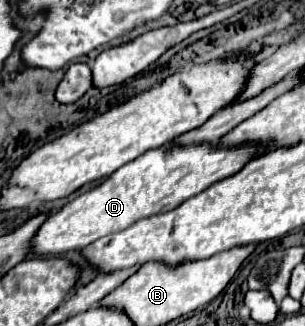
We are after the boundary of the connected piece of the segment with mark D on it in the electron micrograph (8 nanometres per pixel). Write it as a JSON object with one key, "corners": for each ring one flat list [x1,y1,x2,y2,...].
{"corners":[[256,141,224,145,196,143,196,145,162,145,150,149,142,159,134,159,98,187,86,191,74,201,66,203,60,211,52,213,44,227,34,237,34,255,62,255,72,249,84,249,100,237,118,233,138,219,152,217,176,209,186,199,202,193,212,183,238,173,246,163,256,159,262,149]]}

